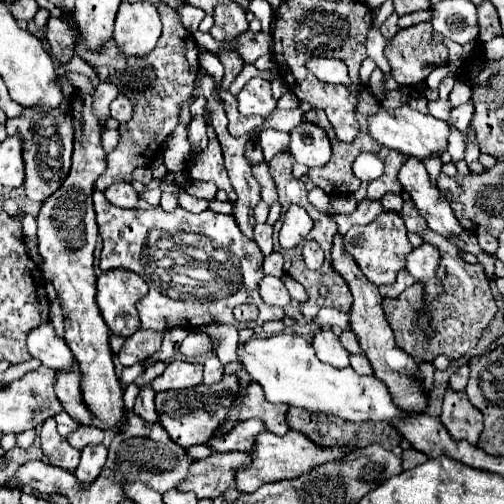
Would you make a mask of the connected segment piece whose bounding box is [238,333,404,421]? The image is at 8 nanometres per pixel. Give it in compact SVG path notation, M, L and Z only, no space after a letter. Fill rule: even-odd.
M280 333L274 337L254 337L238 349L238 361L250 377L264 389L270 403L286 403L312 413L336 415L348 421L390 421L404 417L392 403L388 389L374 375L358 375L352 367L336 369L316 359L314 347L298 335Z

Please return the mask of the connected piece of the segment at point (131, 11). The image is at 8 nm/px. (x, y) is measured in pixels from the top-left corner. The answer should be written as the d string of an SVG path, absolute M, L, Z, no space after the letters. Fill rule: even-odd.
M148 1L120 3L114 27L114 41L128 55L146 55L160 39L162 23L156 5Z

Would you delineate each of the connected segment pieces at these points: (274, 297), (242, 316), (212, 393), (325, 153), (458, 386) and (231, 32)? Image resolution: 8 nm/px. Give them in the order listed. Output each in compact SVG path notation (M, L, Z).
M264 277L260 281L260 297L264 299L264 303L276 307L286 307L292 301L286 285L278 277Z
M238 305L234 309L234 315L240 323L252 323L258 317L258 308L256 305Z
M224 375L220 383L214 385L198 385L184 391L162 391L156 393L156 413L160 417L162 427L168 431L170 439L182 447L192 447L198 443L206 443L208 435L214 435L218 425L224 421L234 397L238 393L236 375Z
M304 121L290 131L290 155L306 167L322 167L330 159L330 141L326 131Z
M468 365L458 367L458 369L452 373L452 377L448 379L448 387L454 389L454 391L464 391L464 387L466 387L466 383L468 383L468 375L470 375Z
M218 3L214 7L214 27L210 29L210 35L218 41L222 39L236 39L240 31L248 29L246 13L238 3Z

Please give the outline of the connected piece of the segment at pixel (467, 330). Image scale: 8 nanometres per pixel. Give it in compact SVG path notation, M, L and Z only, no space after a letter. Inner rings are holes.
M412 199L404 201L404 207L400 211L400 217L404 219L404 225L410 233L418 233L422 235L424 241L432 243L438 247L440 251L440 267L436 271L438 281L442 283L444 291L434 299L434 301L426 301L424 297L424 289L420 283L408 287L398 299L384 299L382 307L384 307L384 315L394 331L394 339L396 339L396 347L404 349L408 355L412 355L412 359L416 363L424 363L424 361L434 361L438 355L446 355L448 359L460 359L464 357L470 349L476 347L482 331L486 329L486 325L490 323L490 319L496 313L496 299L492 295L490 289L490 281L484 275L484 269L476 263L464 263L460 259L458 247L452 245L448 239L444 239L442 235L428 231L428 225L424 223L424 219L420 219L420 213L416 211L416 205L412 203ZM420 311L426 311L430 315L430 327L432 327L432 335L426 335L418 325L416 325L416 317L420 315Z

